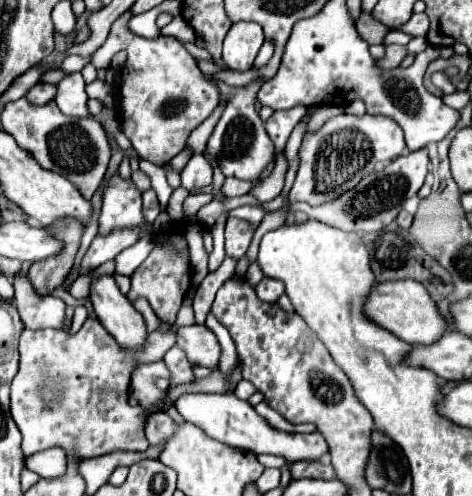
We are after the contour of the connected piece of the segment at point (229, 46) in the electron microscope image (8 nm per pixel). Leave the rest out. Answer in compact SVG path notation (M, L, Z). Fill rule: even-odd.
M256 22L232 24L224 38L222 62L230 70L250 70L262 44L264 44L262 26L258 26Z

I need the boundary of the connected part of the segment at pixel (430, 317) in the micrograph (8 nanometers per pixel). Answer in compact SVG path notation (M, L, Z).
M414 280L406 282L380 282L374 290L372 296L366 300L366 316L376 320L382 328L390 330L398 338L402 338L408 344L436 344L438 338L450 332L448 320L440 314L438 304L432 300L428 290Z

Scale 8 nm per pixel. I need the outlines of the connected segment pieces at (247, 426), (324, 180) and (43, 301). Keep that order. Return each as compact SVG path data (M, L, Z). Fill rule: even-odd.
M182 394L176 400L176 408L186 418L186 422L200 426L208 436L228 446L252 450L256 454L264 452L264 454L282 456L290 464L300 460L322 460L328 454L328 444L318 430L310 434L278 430L270 426L270 422L262 418L246 400L240 400L234 394Z
M340 114L328 120L318 132L306 134L304 142L300 146L300 168L296 182L288 196L284 198L282 194L264 204L264 210L278 210L285 200L290 204L294 202L306 202L310 206L320 206L326 202L332 202L352 190L364 176L374 172L378 162L398 158L404 152L404 134L402 128L390 120L390 118L380 118L380 116L352 116L352 114Z
M26 276L12 278L14 284L14 302L22 314L22 320L30 330L44 330L44 328L58 328L66 326L64 302L60 298L46 298L36 294L30 280Z

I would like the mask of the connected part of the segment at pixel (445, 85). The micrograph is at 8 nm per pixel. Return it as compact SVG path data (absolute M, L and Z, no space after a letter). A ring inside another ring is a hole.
M440 70L440 72L435 72L431 75L432 84L442 90L444 94L450 94L450 92L456 92L456 84L452 82L452 78Z

